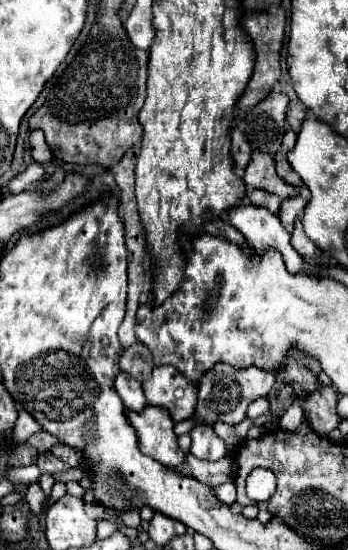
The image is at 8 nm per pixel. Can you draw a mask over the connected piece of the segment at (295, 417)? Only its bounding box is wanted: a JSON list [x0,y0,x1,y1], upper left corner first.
[280,398,305,430]

